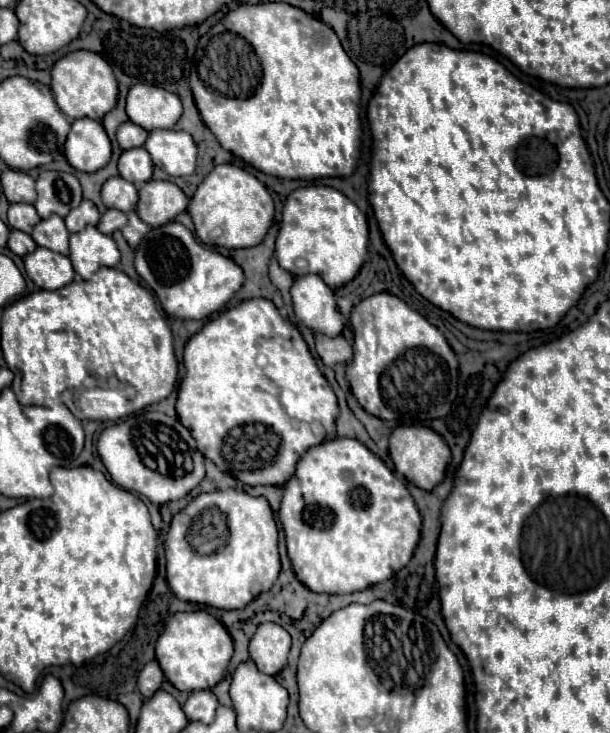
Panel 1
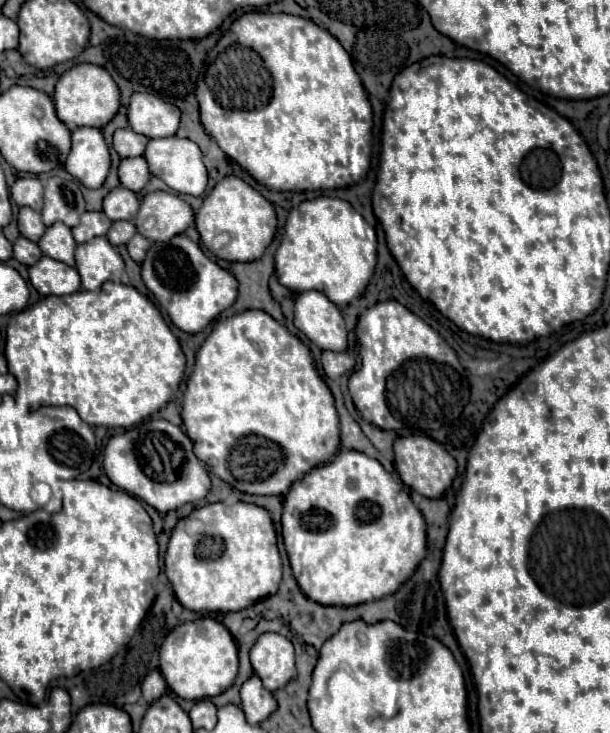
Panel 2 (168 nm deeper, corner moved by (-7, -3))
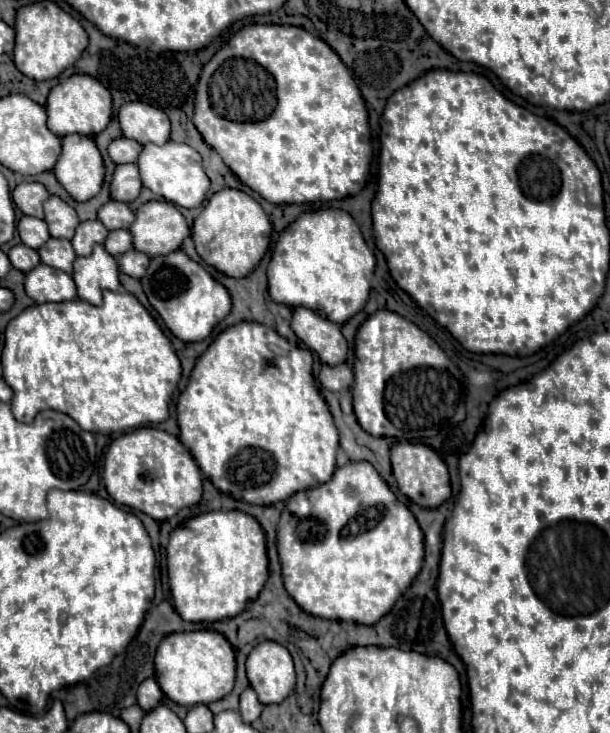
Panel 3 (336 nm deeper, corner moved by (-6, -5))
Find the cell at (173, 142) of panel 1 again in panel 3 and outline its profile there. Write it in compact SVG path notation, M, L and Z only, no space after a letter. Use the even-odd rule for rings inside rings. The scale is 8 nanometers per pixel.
M172 140L166 142L164 146L146 144L136 164L138 164L144 188L162 196L166 202L172 202L182 208L200 206L206 196L206 190L210 188L210 180L202 168L202 156L188 144L176 144Z

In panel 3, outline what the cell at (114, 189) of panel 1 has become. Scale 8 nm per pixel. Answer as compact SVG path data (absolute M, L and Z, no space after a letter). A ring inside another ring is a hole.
M106 202L98 210L98 220L108 228L108 230L118 230L118 228L128 228L134 222L134 214L124 202Z

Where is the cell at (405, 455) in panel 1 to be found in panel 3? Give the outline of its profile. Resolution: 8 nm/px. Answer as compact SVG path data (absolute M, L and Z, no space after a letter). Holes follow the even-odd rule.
M394 444L390 450L392 472L398 482L398 490L422 508L438 508L450 498L448 468L442 458L424 444Z

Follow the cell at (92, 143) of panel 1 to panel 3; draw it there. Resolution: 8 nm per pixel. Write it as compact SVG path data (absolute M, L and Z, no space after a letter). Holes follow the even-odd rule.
M70 134L62 138L62 154L52 172L72 200L86 202L100 192L104 162L90 136Z

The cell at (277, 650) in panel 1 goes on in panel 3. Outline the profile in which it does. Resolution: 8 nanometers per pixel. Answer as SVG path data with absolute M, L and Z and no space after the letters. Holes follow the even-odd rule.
M260 642L250 652L246 676L262 704L280 704L296 684L292 656L276 642Z

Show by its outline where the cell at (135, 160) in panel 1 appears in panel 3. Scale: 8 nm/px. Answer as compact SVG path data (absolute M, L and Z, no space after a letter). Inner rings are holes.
M120 164L114 170L112 182L110 182L110 198L116 202L130 204L142 190L140 172L136 164Z

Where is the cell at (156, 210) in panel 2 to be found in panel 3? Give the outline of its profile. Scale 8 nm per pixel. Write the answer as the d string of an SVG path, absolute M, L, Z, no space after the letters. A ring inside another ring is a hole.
M156 200L138 208L130 234L134 240L134 250L142 250L154 258L158 254L178 250L184 238L190 236L190 228L174 204Z

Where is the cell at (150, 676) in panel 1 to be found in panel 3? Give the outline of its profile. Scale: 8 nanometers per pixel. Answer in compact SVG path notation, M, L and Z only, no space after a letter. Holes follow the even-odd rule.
M148 678L142 682L142 686L138 688L138 706L144 710L144 712L150 712L154 710L154 706L160 704L162 700L162 690L158 686L158 682L154 678Z

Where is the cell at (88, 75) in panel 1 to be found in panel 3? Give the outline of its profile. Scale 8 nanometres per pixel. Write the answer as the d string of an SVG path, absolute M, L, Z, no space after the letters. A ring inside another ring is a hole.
M74 74L50 90L46 102L46 114L48 114L48 128L58 136L66 134L96 136L110 122L112 98L110 92L96 78L86 74Z

